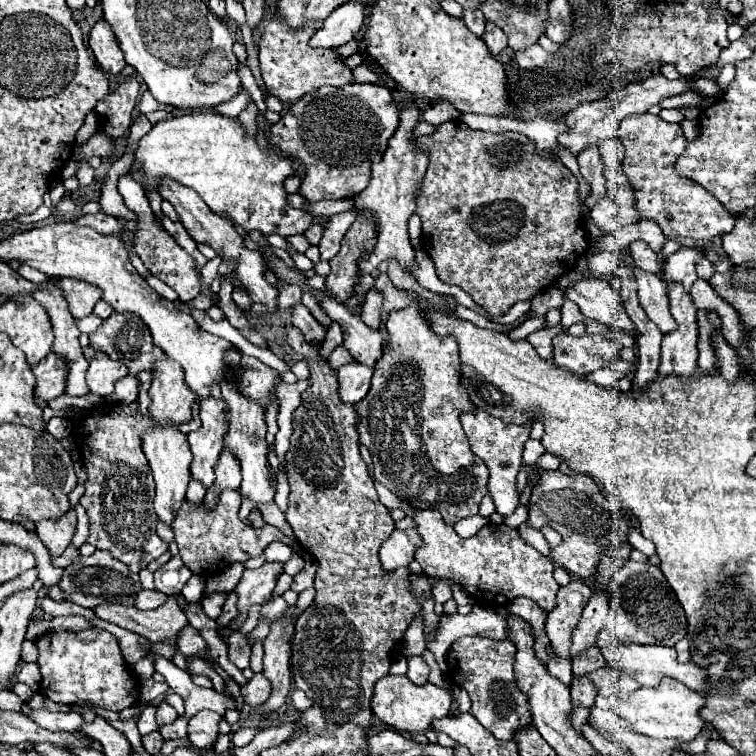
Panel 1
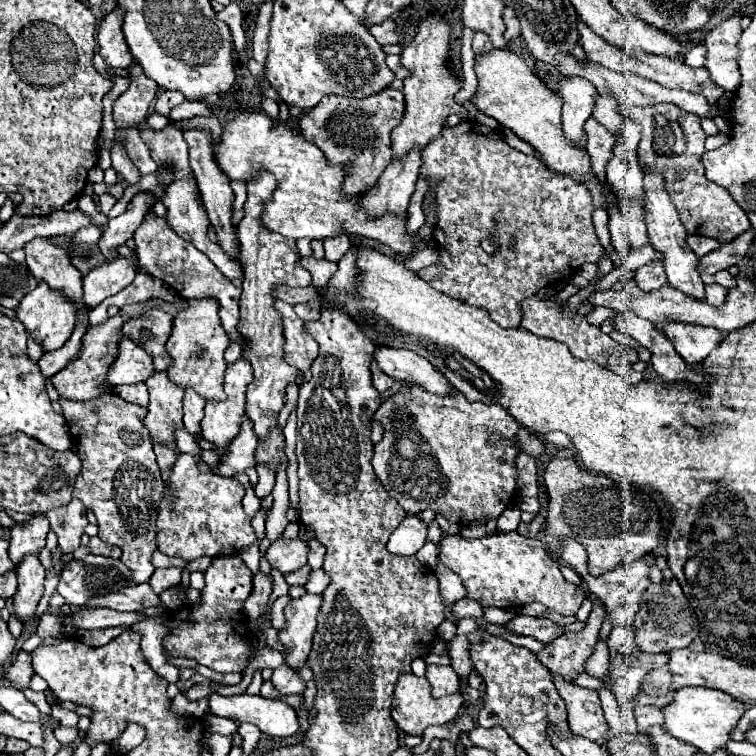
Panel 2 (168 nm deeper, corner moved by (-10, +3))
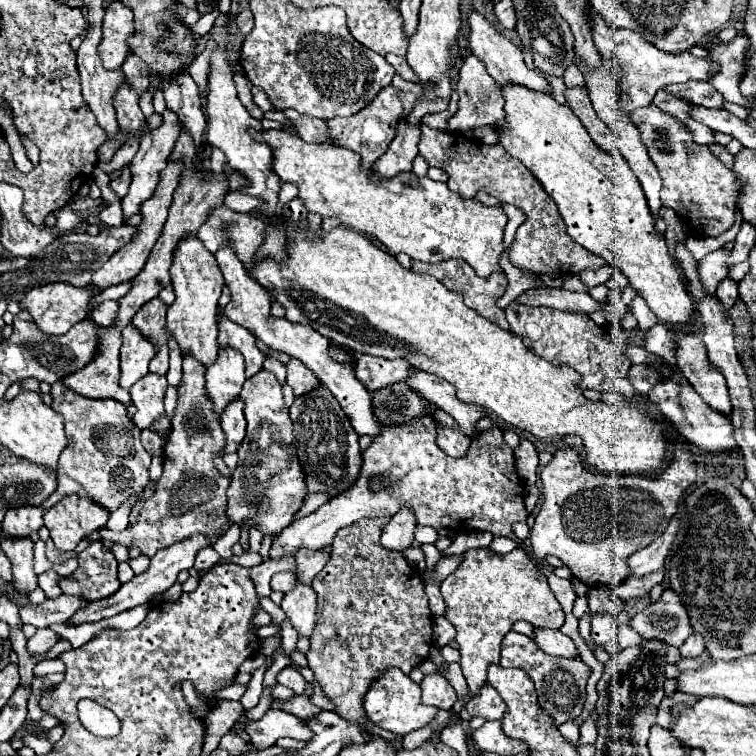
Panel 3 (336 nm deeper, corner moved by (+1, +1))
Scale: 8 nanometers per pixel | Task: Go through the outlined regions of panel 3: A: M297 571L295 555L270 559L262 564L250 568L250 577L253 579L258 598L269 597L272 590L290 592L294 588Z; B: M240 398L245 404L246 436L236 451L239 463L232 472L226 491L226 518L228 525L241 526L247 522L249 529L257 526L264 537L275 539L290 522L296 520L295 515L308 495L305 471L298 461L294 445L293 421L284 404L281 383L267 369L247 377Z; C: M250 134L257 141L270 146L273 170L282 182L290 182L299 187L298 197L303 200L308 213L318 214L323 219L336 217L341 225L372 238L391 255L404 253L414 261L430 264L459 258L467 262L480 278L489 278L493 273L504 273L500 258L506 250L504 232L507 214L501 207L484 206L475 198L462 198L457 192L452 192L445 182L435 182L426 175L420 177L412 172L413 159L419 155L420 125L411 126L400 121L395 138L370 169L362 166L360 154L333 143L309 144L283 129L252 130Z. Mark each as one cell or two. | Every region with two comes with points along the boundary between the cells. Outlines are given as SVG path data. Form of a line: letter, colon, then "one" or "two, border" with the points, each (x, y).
A: two, border (295, 573), (286, 570), (277, 572), (269, 580), (272, 589)
B: one
C: two, border (371, 168), (371, 173), (376, 177), (390, 177), (400, 172), (411, 171)

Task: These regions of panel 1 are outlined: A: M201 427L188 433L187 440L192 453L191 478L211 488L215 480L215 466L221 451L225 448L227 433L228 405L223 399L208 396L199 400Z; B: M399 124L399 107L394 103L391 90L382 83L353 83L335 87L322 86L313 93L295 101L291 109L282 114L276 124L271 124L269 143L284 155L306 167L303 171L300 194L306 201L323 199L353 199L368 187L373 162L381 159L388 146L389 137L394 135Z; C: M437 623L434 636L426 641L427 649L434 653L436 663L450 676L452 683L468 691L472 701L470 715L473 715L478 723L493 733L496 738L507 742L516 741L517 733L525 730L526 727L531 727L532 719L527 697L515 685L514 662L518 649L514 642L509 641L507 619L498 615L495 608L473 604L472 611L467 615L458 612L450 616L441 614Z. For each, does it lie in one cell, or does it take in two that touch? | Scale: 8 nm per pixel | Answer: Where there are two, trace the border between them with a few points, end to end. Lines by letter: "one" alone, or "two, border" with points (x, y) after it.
A: one
B: one
C: two, border (508, 640), (499, 641), (478, 635), (460, 637), (449, 647), (445, 655), (446, 672)

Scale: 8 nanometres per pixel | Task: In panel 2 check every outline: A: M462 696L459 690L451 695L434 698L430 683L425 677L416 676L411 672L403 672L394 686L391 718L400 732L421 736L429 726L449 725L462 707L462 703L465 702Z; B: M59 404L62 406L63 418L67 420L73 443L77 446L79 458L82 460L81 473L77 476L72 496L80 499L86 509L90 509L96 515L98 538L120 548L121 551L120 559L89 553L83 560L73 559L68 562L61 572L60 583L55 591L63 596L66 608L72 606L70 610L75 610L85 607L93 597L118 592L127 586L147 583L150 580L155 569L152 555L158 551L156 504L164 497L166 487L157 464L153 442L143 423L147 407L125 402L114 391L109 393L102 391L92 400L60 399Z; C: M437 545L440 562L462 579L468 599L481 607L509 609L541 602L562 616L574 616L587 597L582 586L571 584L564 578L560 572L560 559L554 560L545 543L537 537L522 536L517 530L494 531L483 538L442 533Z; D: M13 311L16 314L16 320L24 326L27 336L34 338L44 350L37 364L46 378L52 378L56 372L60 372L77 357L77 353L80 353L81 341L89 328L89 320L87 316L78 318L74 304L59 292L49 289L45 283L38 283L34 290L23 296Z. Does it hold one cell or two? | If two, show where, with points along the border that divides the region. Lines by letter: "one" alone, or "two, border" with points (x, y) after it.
A: one
B: two, border (121, 559), (132, 572), (132, 581), (135, 584)
C: one
D: two, border (78, 318), (65, 342), (56, 349), (44, 352)

